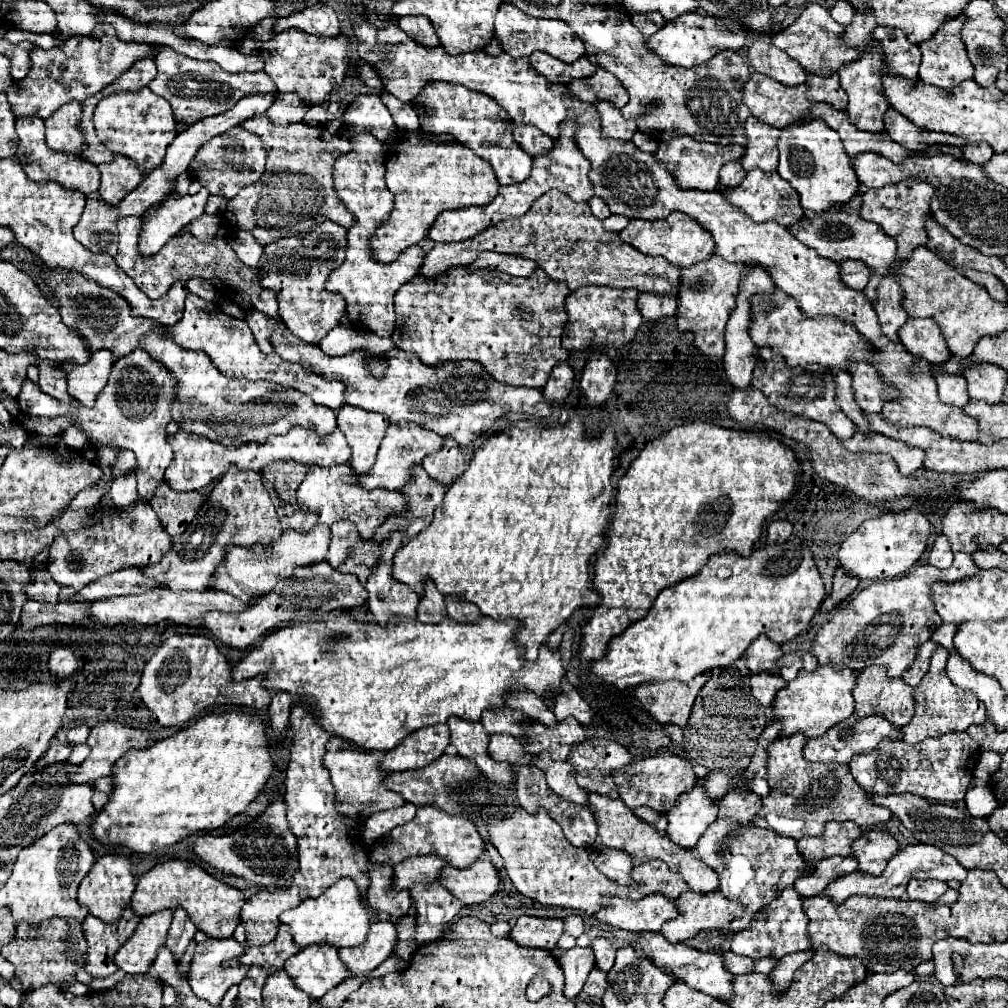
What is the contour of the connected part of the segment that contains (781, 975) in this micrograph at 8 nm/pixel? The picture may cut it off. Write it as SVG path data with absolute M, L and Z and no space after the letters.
M810 949L810 951L796 951L796 953L790 953L790 955L782 957L782 959L778 961L776 969L770 973L770 979L772 979L774 985L776 985L776 991L784 991L786 985L790 985L794 971L796 971L802 963L810 961L812 955L814 955L814 951Z

